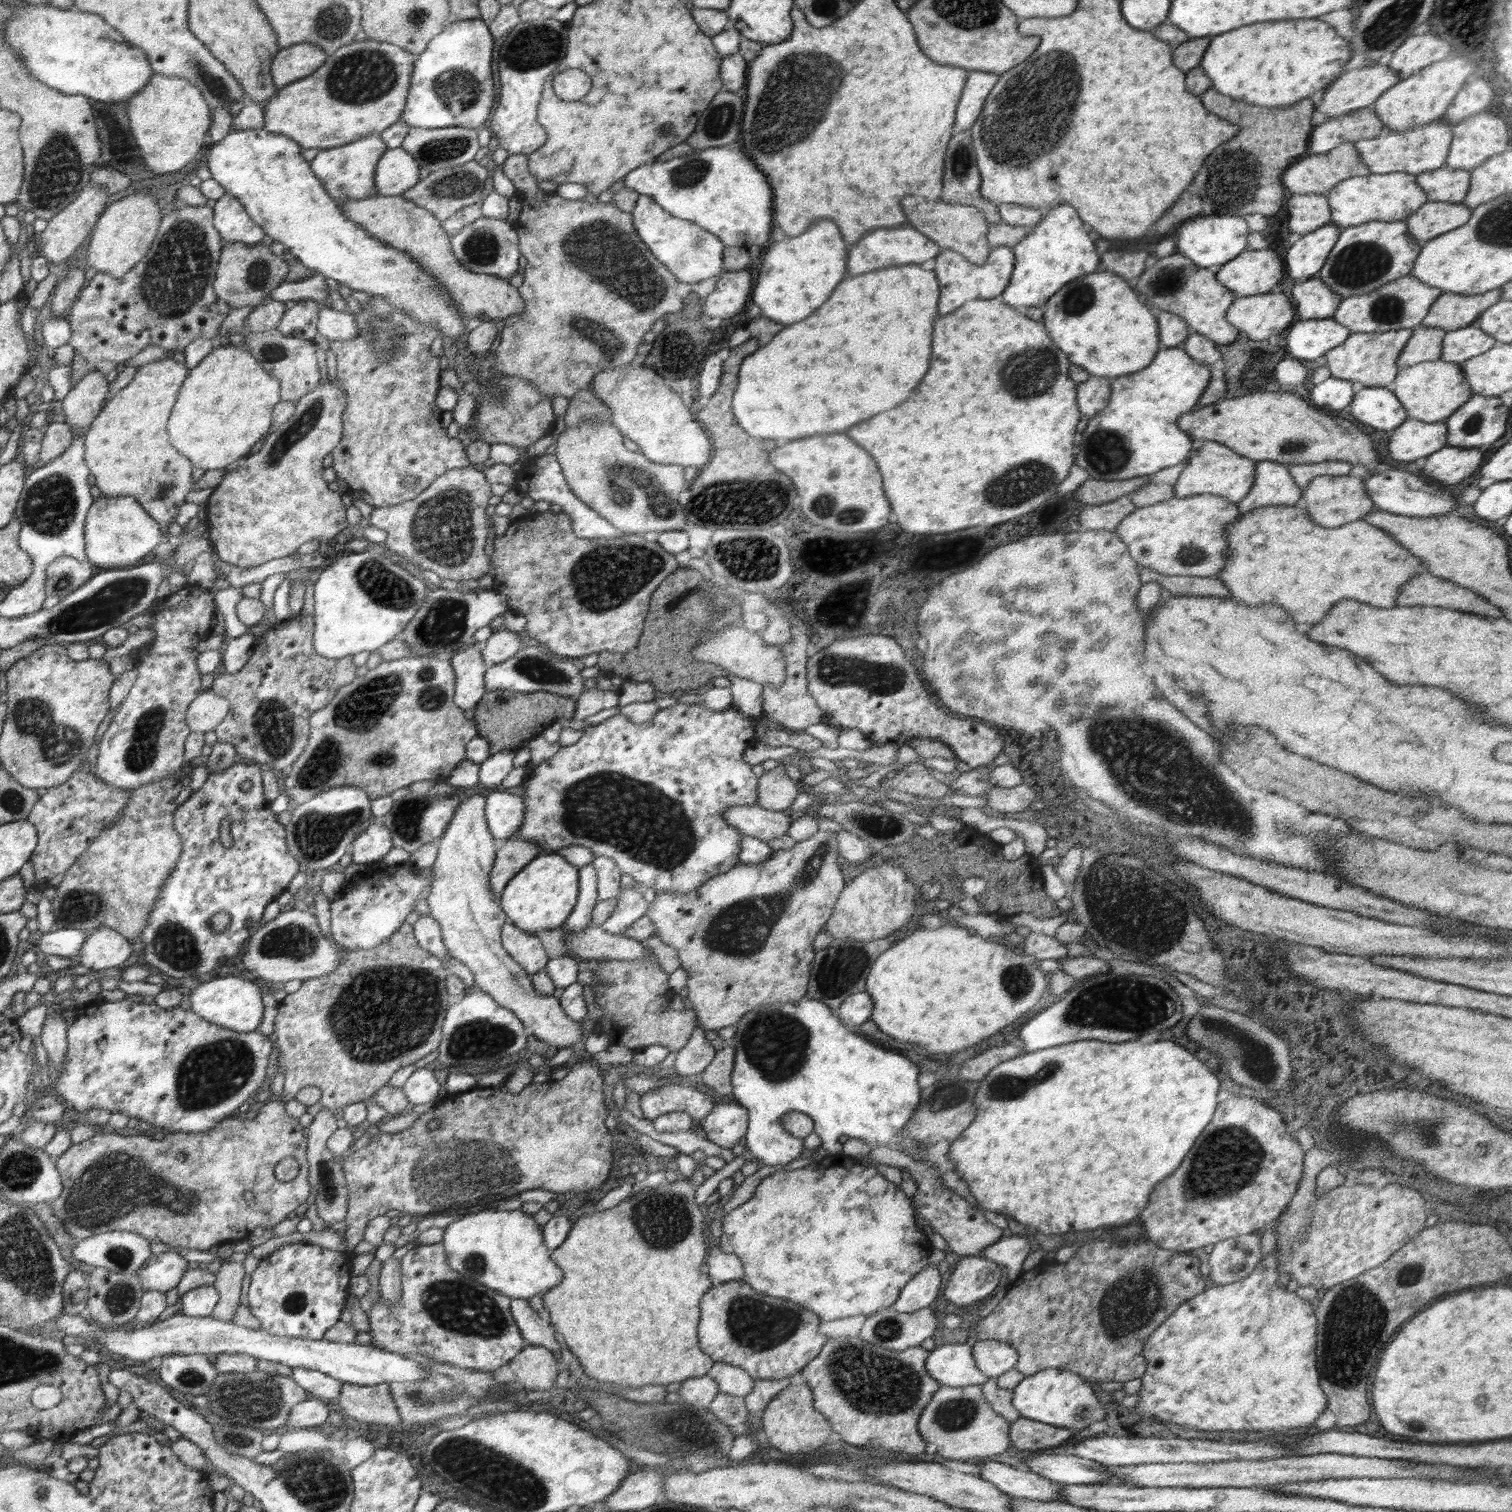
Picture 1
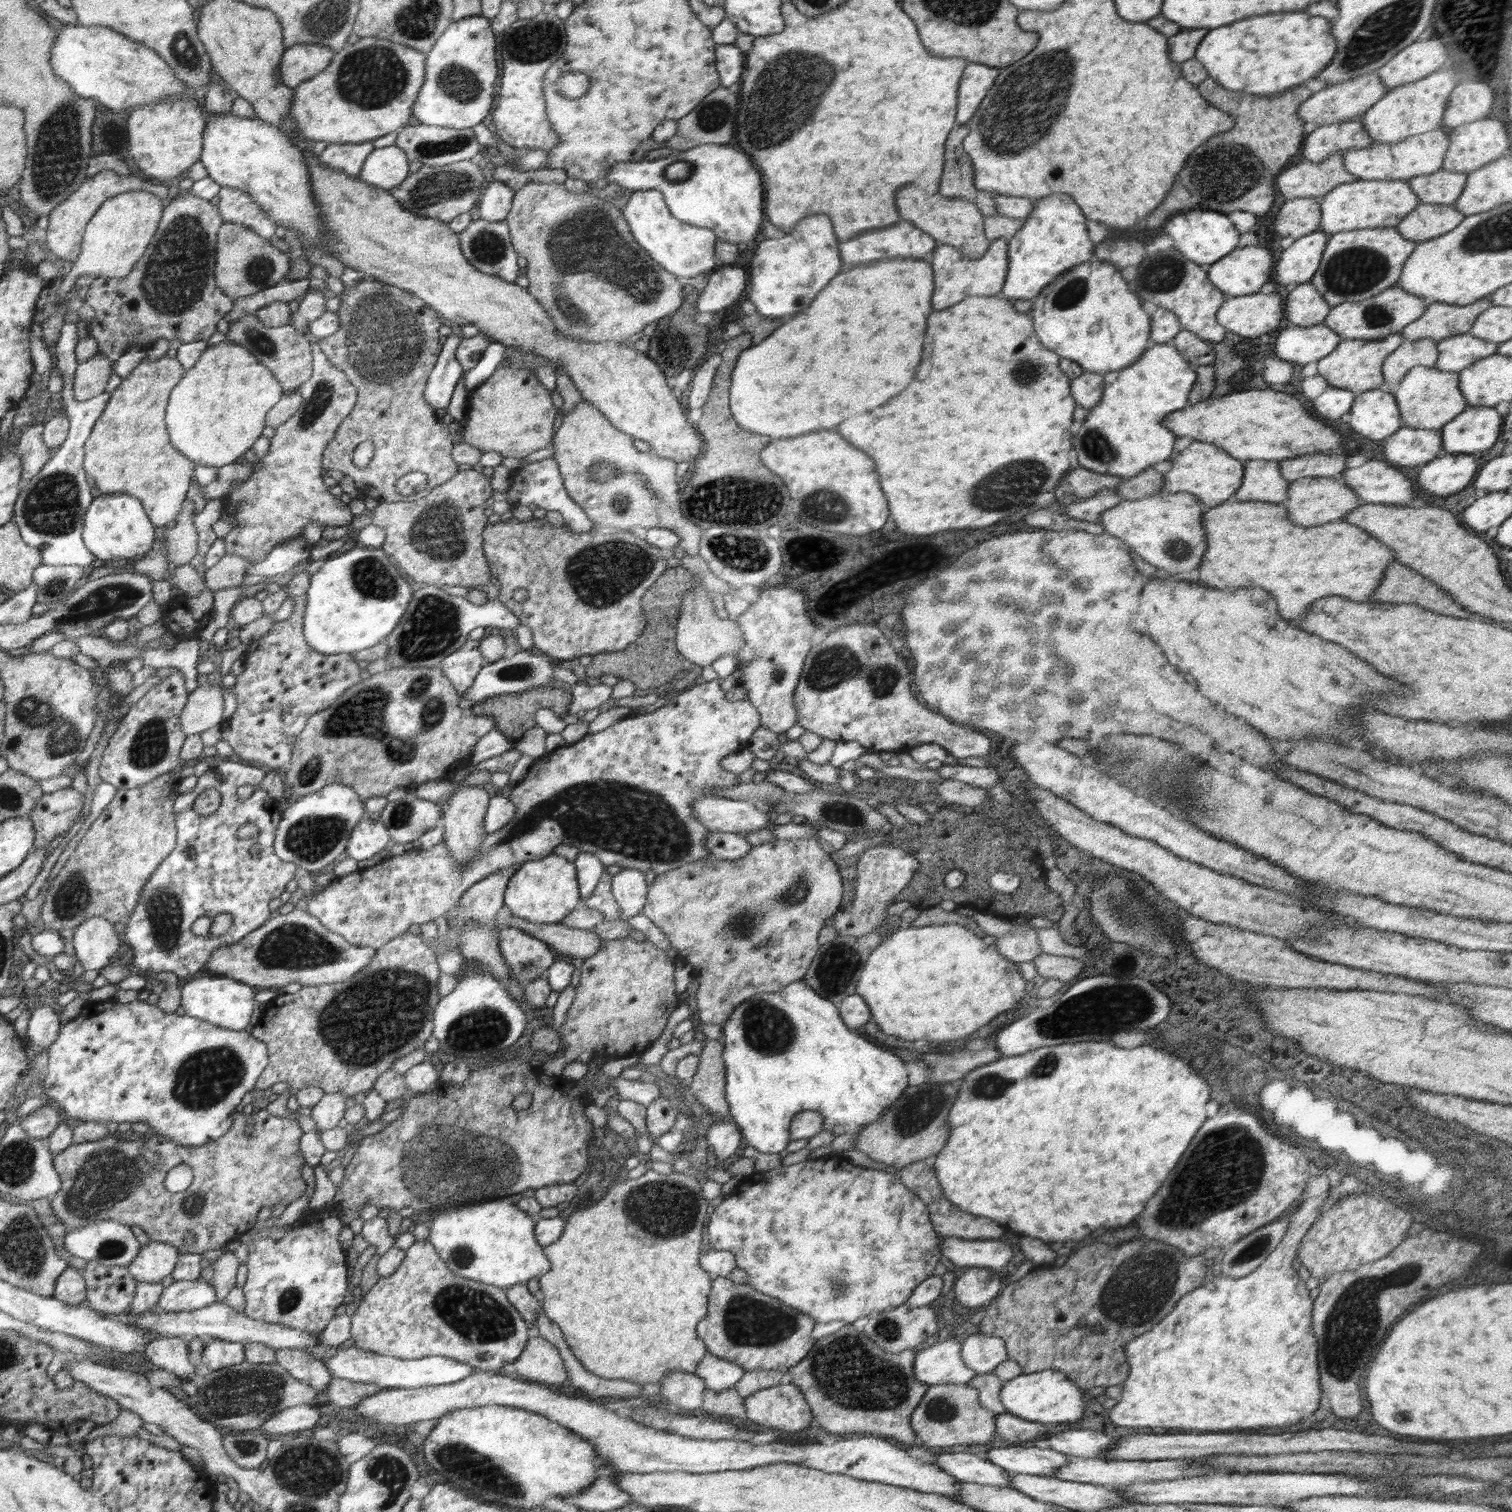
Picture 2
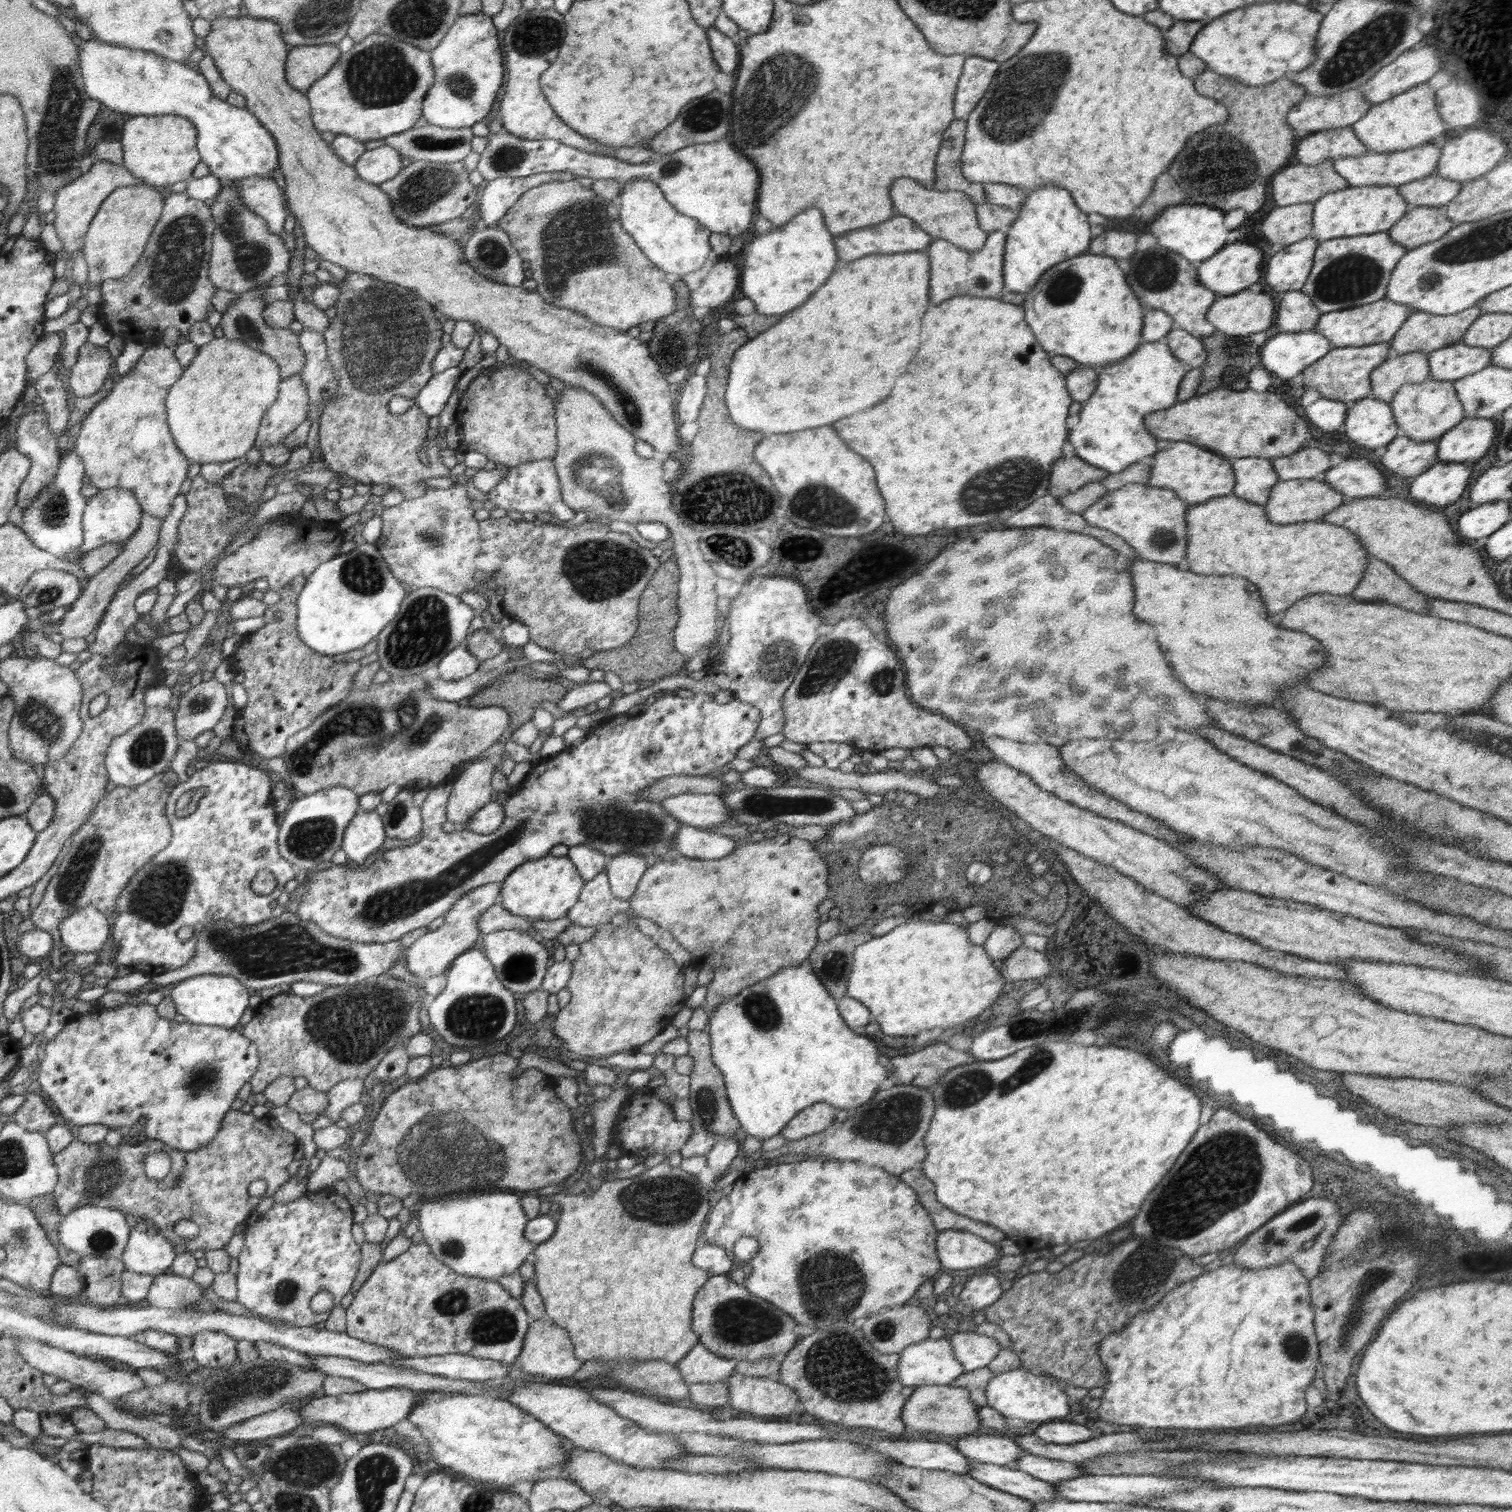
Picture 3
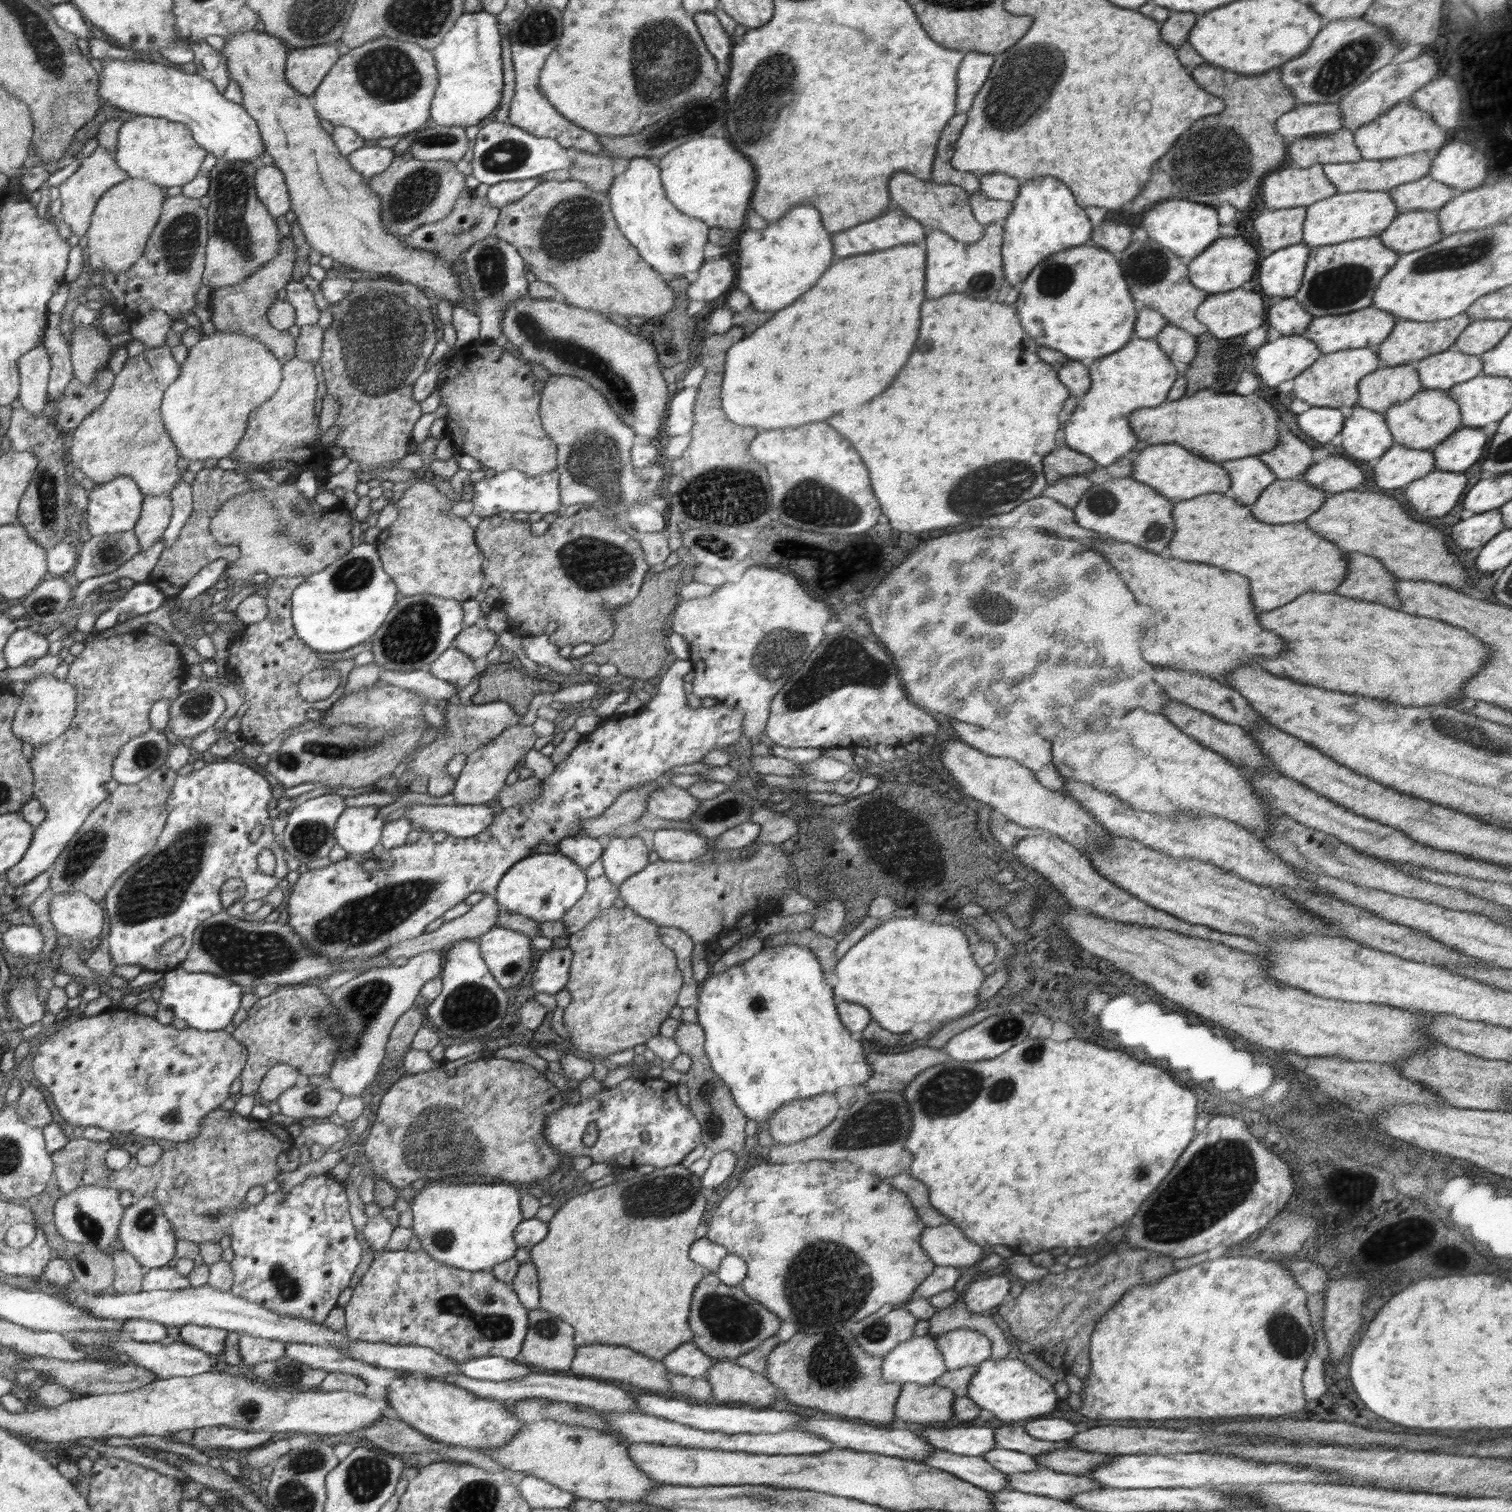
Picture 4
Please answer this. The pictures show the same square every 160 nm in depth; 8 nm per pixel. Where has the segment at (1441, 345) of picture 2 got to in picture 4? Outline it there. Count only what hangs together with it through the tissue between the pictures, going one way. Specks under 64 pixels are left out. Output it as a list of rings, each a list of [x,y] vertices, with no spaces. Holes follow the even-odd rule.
[[[1453,348],[1416,362],[1420,383],[1424,389],[1446,391],[1483,372],[1481,356],[1466,355]]]

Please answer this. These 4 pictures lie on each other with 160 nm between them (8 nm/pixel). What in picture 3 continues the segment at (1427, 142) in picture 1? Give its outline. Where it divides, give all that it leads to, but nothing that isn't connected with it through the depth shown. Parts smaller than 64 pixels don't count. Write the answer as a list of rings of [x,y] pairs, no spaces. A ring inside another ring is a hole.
[[[1431,142],[1406,151],[1392,153],[1370,151],[1362,156],[1335,160],[1333,167],[1340,176],[1343,176],[1348,181],[1350,187],[1376,185],[1399,187],[1414,180],[1423,179],[1436,172],[1437,164],[1442,154],[1441,144]]]

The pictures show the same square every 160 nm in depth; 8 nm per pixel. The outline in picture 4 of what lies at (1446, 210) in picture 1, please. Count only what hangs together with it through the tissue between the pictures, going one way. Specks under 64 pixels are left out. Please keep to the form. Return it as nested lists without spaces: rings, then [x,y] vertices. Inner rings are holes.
[[[1439,209],[1399,213],[1378,237],[1386,248],[1400,254],[1432,246],[1444,237],[1440,230],[1438,215]]]

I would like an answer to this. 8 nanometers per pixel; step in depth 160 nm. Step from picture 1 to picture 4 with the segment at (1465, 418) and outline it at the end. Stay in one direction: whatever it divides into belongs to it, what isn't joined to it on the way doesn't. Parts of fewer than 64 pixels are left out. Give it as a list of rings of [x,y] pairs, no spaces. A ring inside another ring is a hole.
[[[1460,427],[1432,450],[1434,469],[1464,472],[1480,460],[1486,444],[1490,443],[1482,427]]]

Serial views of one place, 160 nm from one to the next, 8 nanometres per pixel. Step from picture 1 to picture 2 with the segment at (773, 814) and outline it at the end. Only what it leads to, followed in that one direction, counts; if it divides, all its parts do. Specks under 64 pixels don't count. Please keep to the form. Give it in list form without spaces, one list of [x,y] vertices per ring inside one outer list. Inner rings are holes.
[[[703,796],[694,802],[694,817],[708,830],[745,834],[764,828],[770,816],[750,799],[732,800],[720,796]]]

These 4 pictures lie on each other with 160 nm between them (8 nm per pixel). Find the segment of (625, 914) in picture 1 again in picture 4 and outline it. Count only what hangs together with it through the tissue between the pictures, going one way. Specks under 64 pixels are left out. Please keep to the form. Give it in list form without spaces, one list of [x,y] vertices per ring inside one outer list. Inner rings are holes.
[[[638,836],[612,838],[600,860],[608,880],[611,880],[616,888],[620,888],[620,884],[624,884],[624,879],[649,864],[650,853],[649,846]]]

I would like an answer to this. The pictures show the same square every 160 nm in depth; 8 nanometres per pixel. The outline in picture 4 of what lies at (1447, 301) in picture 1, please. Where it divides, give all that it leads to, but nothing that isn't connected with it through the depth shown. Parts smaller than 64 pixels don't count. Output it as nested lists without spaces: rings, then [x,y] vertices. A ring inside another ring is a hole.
[[[1460,313],[1452,318],[1434,322],[1399,319],[1393,331],[1386,337],[1386,340],[1375,348],[1378,352],[1378,361],[1380,361],[1379,369],[1406,365],[1407,363],[1412,364],[1425,357],[1452,349],[1460,333],[1470,323],[1470,317],[1466,313]]]

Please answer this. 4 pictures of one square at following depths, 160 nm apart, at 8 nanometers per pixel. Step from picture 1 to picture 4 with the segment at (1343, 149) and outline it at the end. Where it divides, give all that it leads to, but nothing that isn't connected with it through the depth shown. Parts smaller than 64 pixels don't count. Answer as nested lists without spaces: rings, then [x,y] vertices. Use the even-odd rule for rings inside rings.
[[[1322,164],[1278,169],[1263,178],[1260,188],[1262,192],[1258,202],[1266,204],[1268,210],[1309,207],[1337,193],[1336,187],[1327,179]]]

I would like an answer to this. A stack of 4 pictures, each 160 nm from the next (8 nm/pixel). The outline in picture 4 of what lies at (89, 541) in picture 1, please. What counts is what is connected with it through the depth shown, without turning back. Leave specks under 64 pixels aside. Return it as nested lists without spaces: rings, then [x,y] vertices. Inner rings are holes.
[[[120,476],[106,484],[96,484],[89,493],[85,520],[89,536],[112,535],[120,531],[132,531],[142,514],[144,499],[142,490],[130,476]]]

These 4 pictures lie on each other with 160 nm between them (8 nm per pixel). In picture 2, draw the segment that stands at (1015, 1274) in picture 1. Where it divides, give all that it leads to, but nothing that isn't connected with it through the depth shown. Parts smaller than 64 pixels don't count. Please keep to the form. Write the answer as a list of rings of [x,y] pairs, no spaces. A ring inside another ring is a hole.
[[[944,1237],[940,1249],[943,1260],[951,1268],[990,1268],[996,1274],[1005,1274],[1004,1266],[1014,1256],[1010,1244],[1000,1239]]]

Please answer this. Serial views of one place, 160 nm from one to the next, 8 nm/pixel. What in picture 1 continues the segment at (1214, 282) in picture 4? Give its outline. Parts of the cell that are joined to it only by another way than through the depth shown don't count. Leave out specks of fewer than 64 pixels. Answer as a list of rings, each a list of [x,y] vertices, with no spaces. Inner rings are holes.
[[[1246,249],[1235,259],[1223,264],[1215,277],[1237,299],[1268,293],[1273,286],[1279,284],[1285,273],[1285,263],[1274,250]]]

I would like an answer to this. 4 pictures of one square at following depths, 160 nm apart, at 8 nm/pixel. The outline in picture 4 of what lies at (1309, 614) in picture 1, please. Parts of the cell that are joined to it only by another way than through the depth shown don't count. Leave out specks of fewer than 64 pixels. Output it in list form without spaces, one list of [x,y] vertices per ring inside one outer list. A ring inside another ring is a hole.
[[[1224,493],[1200,495],[1196,498],[1175,502],[1171,512],[1174,536],[1166,548],[1166,554],[1193,563],[1212,564],[1232,572],[1238,572],[1250,580],[1252,602],[1258,610],[1274,610],[1292,602],[1304,592],[1332,592],[1346,578],[1347,553],[1338,545],[1318,536],[1305,521],[1286,524],[1260,522],[1248,505],[1228,498]]]

